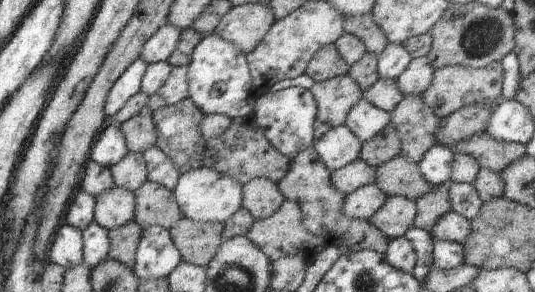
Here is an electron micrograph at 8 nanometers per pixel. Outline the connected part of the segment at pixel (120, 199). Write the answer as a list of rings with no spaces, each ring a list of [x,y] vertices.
[[[114,186],[95,197],[94,221],[106,230],[120,228],[134,221],[135,194]]]

